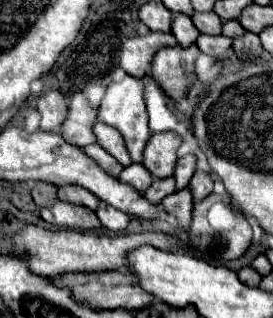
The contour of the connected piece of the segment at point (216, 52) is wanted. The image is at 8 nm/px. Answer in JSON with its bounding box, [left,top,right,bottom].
[197,35,231,59]

